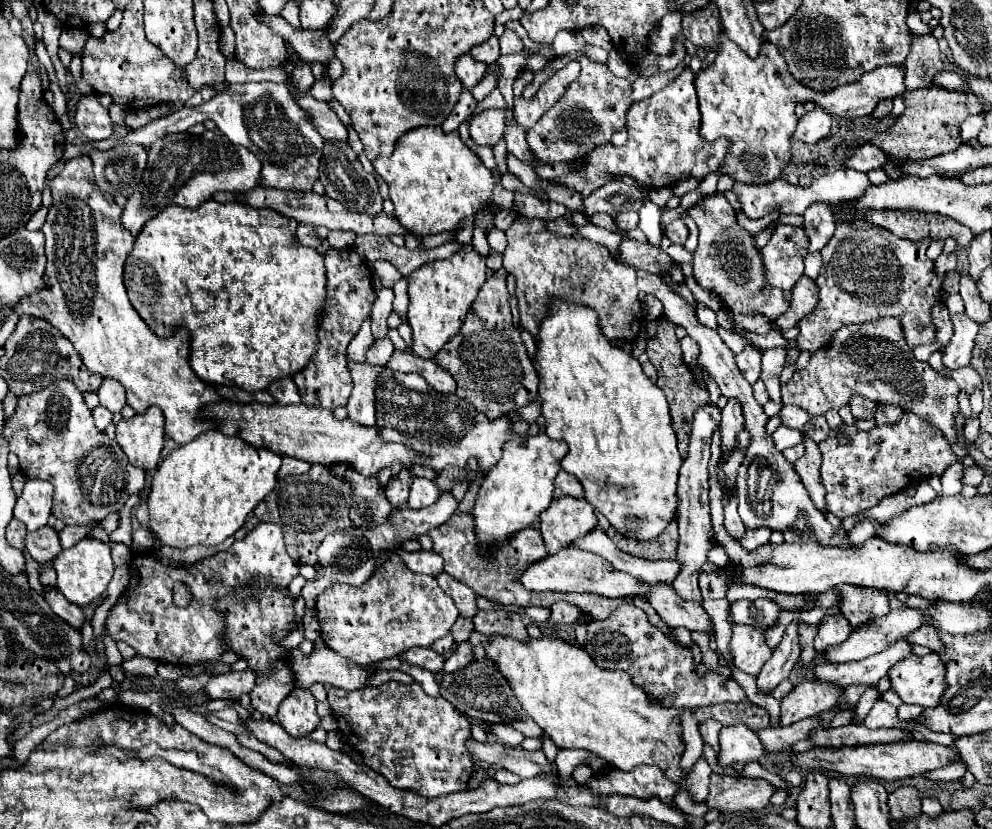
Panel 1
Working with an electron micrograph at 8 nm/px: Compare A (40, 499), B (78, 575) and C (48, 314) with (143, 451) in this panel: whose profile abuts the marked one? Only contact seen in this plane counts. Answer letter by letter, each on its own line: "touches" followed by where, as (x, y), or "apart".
A: apart
B: apart
C: touches (162, 414)

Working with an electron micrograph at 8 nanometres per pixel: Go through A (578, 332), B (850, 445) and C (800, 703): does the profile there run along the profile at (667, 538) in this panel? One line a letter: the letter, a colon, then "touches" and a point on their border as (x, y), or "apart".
A: touches (638, 540)
B: apart
C: apart

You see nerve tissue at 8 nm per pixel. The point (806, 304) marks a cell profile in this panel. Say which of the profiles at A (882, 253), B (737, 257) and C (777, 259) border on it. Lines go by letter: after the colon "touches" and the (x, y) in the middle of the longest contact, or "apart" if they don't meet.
A: touches (814, 307)
B: touches (787, 308)
C: touches (797, 282)

